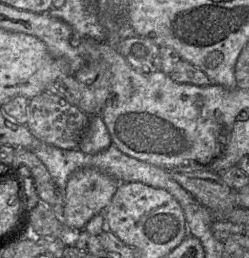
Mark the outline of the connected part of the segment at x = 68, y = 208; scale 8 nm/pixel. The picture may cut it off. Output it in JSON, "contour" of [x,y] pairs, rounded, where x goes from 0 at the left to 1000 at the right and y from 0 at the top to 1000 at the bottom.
{"contour":[[[329,651],[293,667],[257,736],[257,814],[245,845],[269,895],[309,899],[337,888],[373,837],[414,822],[446,783],[478,713],[462,690],[378,651]]]}

